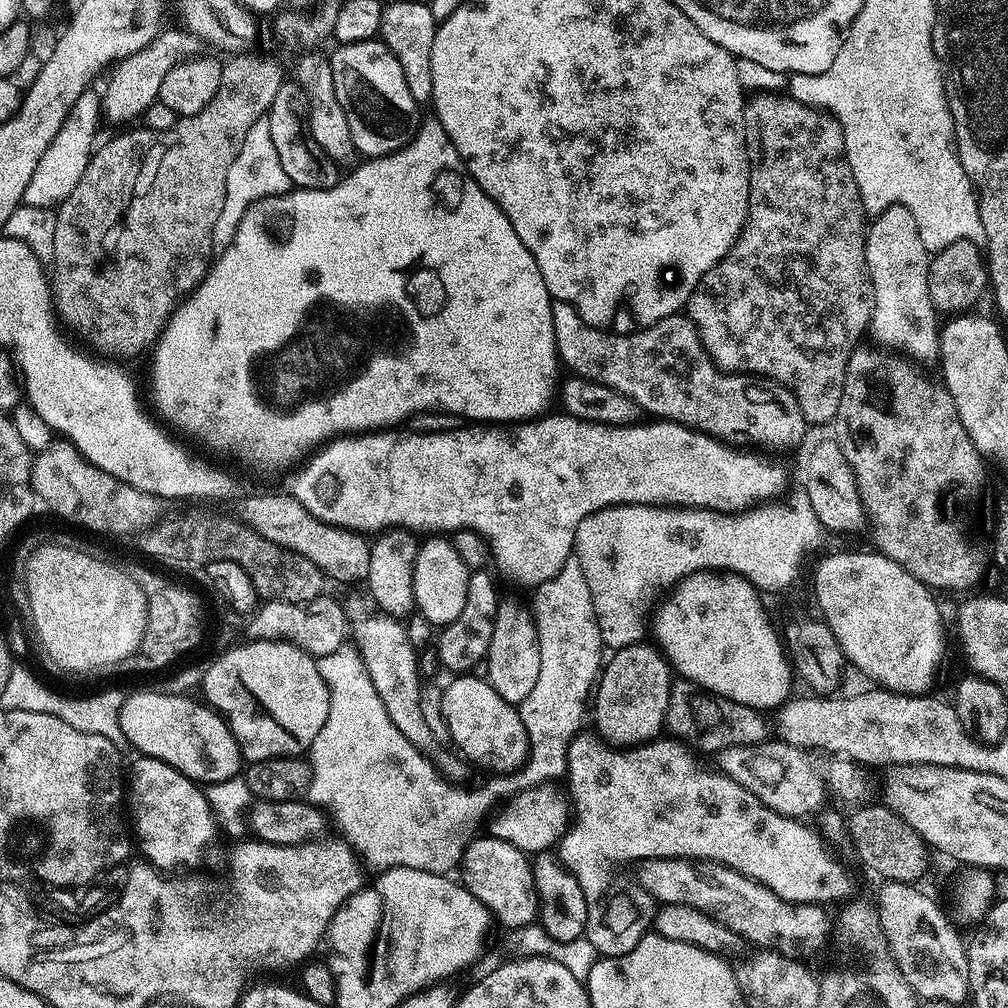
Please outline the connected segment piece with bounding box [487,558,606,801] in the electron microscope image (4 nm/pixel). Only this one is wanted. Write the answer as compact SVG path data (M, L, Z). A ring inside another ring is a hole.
M574 558L568 559L546 582L542 582L536 589L536 597L530 603L530 612L536 622L538 634L538 646L540 647L540 669L538 670L538 682L534 682L534 690L526 694L526 698L518 706L522 722L528 731L528 758L524 761L524 767L507 774L496 774L487 781L488 792L496 792L499 800L511 798L524 788L532 788L535 784L555 781L555 776L563 777L568 766L568 747L581 731L580 724L586 720L586 705L590 700L590 693L602 671L602 657L606 649L598 622L594 614L594 606L590 602L590 586L586 586L586 578L582 575L582 566Z

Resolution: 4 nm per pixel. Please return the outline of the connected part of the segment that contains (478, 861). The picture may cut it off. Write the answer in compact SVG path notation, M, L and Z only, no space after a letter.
M483 834L474 840L469 839L463 845L462 855L458 861L458 872L461 872L462 883L464 887L470 890L470 894L474 894L474 898L478 898L478 902L482 902L487 906L489 913L500 924L505 924L505 929L528 928L533 923L536 916L536 895L532 884L532 869L530 860L520 849L515 848L509 840L499 840L492 835Z

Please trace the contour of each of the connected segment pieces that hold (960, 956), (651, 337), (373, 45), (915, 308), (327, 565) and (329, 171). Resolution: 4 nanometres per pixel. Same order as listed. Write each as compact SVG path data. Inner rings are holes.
M889 880L881 883L880 897L875 897L876 912L888 943L887 955L902 970L902 978L910 982L921 1001L945 1000L960 1006L969 999L968 950L965 937L960 937L957 925L936 905L932 896L916 892L908 896L909 885Z
M553 300L552 321L559 363L563 367L565 364L573 377L593 380L594 383L601 383L602 386L612 387L628 395L649 417L671 420L673 424L685 424L687 428L704 432L729 446L747 446L752 450L765 448L768 452L791 453L799 449L804 440L806 421L792 391L764 376L720 371L706 354L700 342L699 331L687 315L667 316L641 327L641 332L608 332L612 330L595 328L582 322L574 306Z
M373 38L340 44L330 52L330 59L334 94L338 94L338 102L342 102L348 112L350 138L357 153L364 158L384 156L387 152L397 152L404 144L411 142L422 123L421 117L416 117L418 105L414 94L410 94L410 86L406 86L398 58L390 54L383 40Z
M895 204L882 210L867 225L864 237L868 273L872 279L872 322L870 336L877 340L879 347L891 350L917 365L928 364L940 359L940 328L936 319L938 313L930 302L928 294L928 261L930 254L922 242L922 234L918 234L918 222L914 222L914 214L906 210L906 206Z
M280 492L244 496L237 502L234 512L243 524L250 526L250 530L262 534L262 538L267 538L269 542L274 542L274 546L294 550L302 554L302 558L310 558L310 562L314 562L314 566L318 566L318 570L322 570L329 581L337 580L340 584L367 581L372 549L369 537L314 518L314 514L310 514L310 510L306 510L306 506L302 506L302 502L298 502L295 496L283 496Z
M295 82L281 84L266 112L270 139L274 141L274 150L278 150L278 162L282 162L282 170L286 170L286 178L290 178L292 185L298 188L334 187L341 180L342 172L336 161L328 157L326 150L314 142L308 121L308 99L302 86Z

